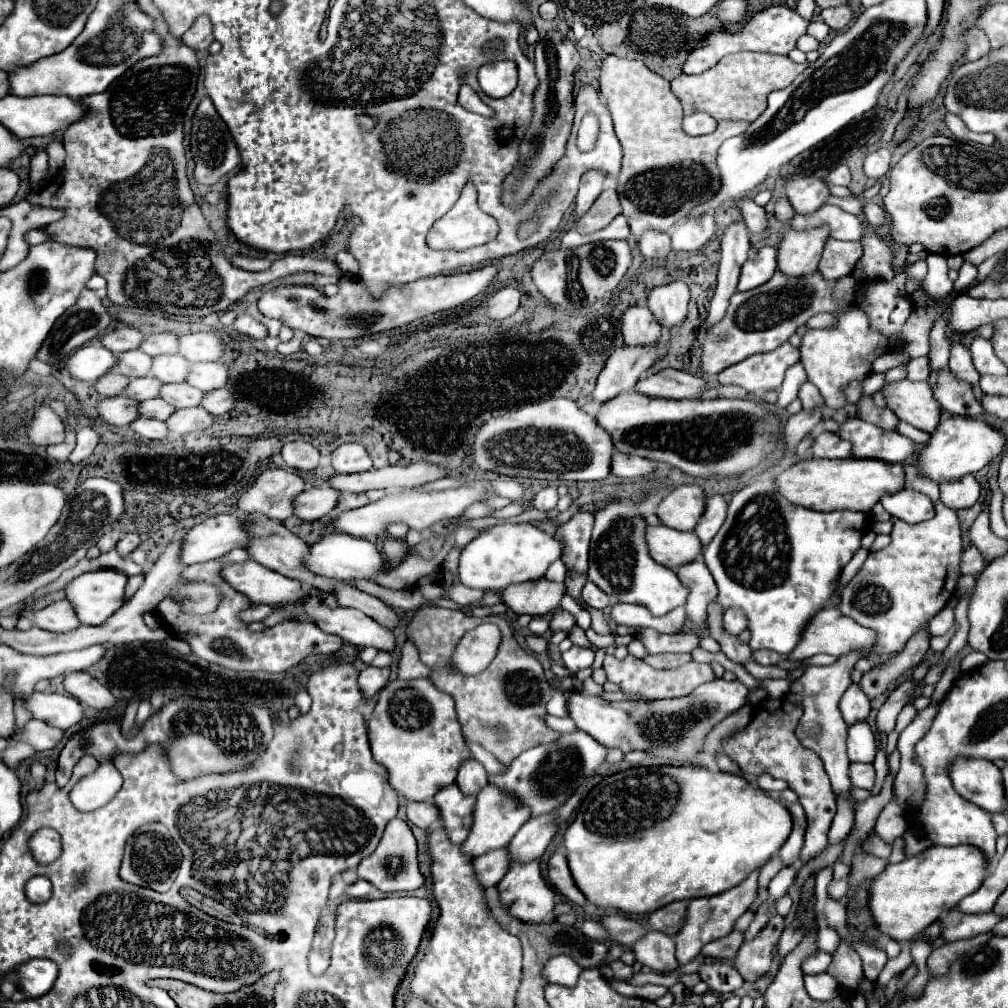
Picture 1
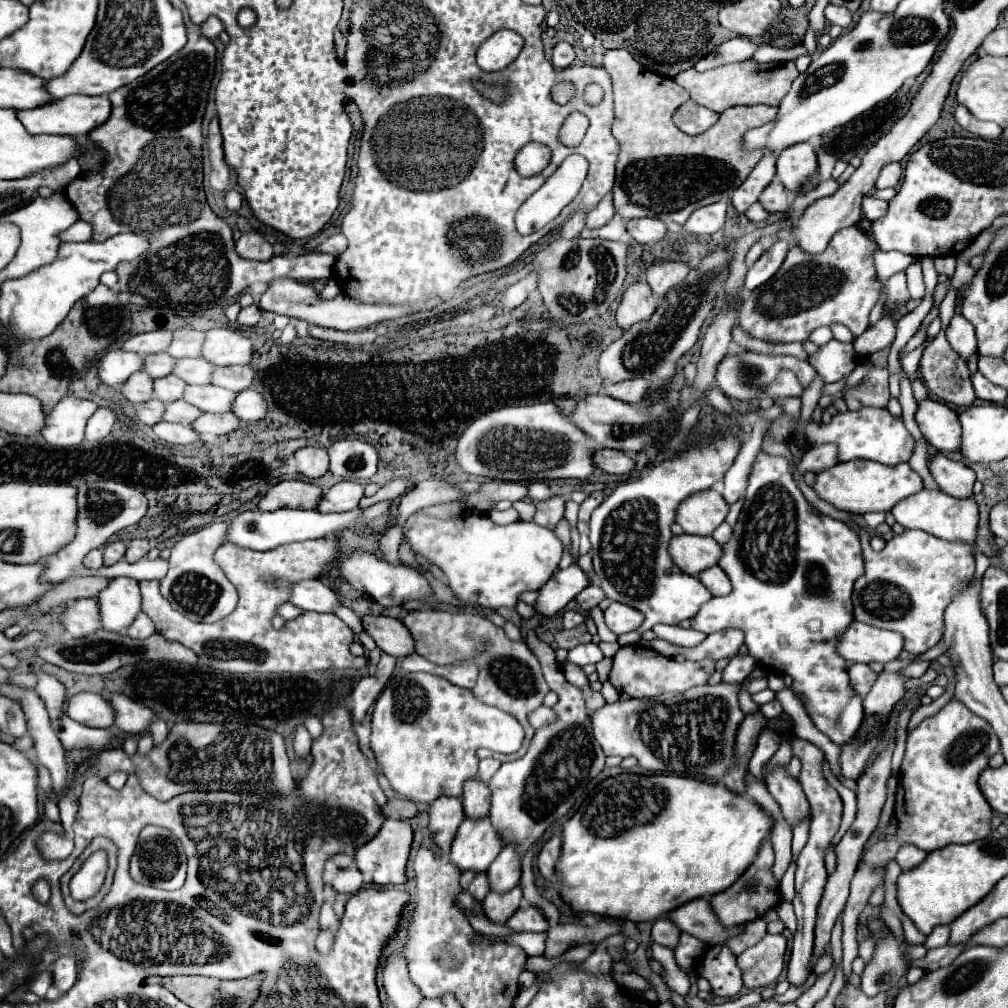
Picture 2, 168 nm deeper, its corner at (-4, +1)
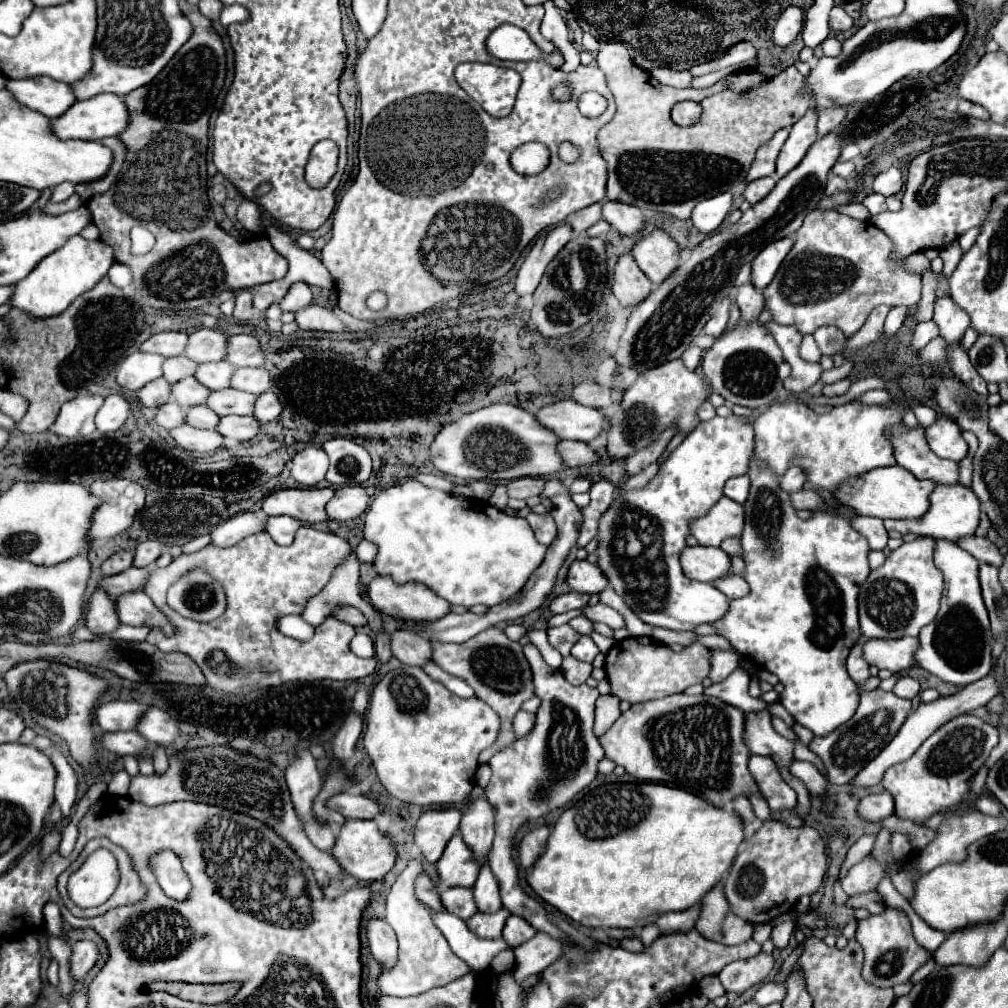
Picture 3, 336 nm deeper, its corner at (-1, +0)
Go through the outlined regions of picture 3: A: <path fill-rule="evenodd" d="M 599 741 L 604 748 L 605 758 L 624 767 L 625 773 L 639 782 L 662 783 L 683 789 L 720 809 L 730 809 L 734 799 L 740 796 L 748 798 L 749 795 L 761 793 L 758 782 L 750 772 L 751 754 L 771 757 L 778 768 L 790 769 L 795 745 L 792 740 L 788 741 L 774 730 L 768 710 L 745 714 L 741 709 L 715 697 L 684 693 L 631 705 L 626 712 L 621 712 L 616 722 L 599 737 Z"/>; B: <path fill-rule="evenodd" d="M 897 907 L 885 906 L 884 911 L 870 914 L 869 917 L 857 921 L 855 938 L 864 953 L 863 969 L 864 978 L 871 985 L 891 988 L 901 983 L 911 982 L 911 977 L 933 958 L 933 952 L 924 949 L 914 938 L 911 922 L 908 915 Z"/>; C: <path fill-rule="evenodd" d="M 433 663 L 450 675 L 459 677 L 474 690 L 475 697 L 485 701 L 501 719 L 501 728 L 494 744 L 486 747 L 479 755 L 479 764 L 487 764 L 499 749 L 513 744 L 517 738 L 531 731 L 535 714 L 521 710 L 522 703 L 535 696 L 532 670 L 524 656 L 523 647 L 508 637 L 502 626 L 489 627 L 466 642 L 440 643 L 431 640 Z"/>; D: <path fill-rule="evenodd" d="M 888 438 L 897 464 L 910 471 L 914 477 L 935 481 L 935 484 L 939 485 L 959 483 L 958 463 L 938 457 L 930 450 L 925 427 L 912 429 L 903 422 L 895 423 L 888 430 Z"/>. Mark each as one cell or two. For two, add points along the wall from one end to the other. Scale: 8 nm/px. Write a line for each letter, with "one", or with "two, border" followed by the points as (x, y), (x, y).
A: two, border (745, 714), (743, 741), (751, 753)
B: one
C: two, border (520, 710), (511, 720), (511, 729), (516, 738)
D: one

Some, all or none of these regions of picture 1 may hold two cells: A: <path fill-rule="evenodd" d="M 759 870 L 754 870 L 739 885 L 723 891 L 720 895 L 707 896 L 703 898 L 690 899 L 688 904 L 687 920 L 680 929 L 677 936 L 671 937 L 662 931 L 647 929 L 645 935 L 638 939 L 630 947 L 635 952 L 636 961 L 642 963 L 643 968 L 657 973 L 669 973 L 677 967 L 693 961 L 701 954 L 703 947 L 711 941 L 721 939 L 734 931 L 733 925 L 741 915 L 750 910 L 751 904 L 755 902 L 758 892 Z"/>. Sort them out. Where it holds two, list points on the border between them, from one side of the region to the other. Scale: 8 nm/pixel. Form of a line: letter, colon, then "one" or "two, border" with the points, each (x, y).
A: two, border (674, 938), (675, 958), (680, 965)

